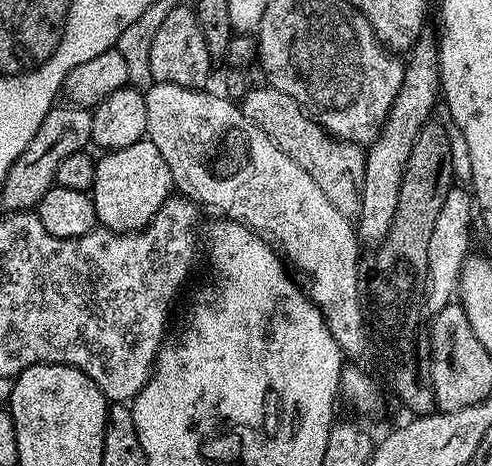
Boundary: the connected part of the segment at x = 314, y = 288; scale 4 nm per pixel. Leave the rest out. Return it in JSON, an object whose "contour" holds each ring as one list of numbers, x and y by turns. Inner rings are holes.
{"contour":[[156,82,146,89,145,101,147,139,159,146,159,154,163,154,163,162,167,162,173,175,176,191,188,196,198,205,206,204,207,207,214,208,218,217,246,224,252,232,265,237,292,267,294,264,305,275,307,295,323,314,342,353,346,357,363,355,369,348,371,332,367,327,367,312,363,307,361,287,363,248,359,243,354,221,339,214,339,210,335,210,335,206,327,202,327,194,319,190,315,178,311,178,311,174,307,174,307,170,303,170,299,162,287,158,287,154,283,154,283,150,279,150,279,146,271,142,266,132,259,130,259,126,255,126,251,118,244,116,238,103,217,92,211,94,209,90]]}

